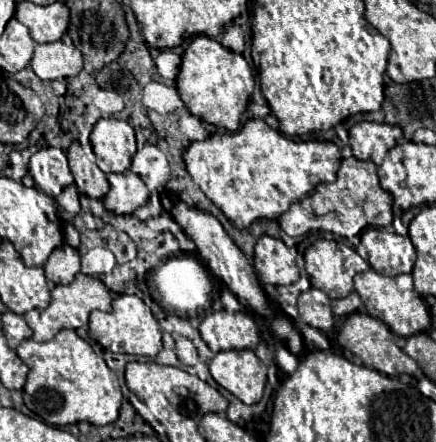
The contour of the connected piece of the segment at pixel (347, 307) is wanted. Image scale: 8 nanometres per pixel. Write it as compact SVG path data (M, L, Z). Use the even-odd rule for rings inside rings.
M351 291L351 293L349 293L347 297L343 297L343 299L333 299L333 301L331 301L331 309L333 309L333 313L339 315L339 317L351 315L351 313L359 311L359 307L361 307L361 299L359 299L359 295L357 295L355 291Z

